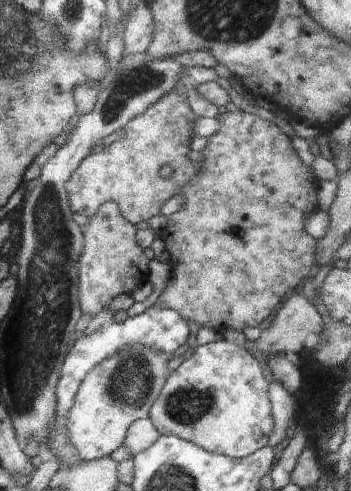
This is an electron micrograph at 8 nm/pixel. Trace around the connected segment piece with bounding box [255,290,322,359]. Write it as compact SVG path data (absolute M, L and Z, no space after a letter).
M303 291L292 294L284 306L276 312L270 326L260 333L255 342L258 354L268 358L270 354L300 352L304 336L322 332L322 318L312 302L304 296Z

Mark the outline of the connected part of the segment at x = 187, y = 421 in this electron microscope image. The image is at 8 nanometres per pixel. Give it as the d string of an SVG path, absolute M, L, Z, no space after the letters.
M226 339L198 345L170 373L149 419L161 435L177 436L206 452L246 458L266 447L272 436L268 388L264 370L248 350Z

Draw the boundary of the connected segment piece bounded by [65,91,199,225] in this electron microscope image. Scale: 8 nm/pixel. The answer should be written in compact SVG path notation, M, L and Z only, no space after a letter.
M178 91L168 92L142 116L131 120L118 140L80 162L65 184L70 208L88 217L101 210L103 204L114 202L130 224L156 220L162 206L198 172L195 161L188 158L198 117Z

